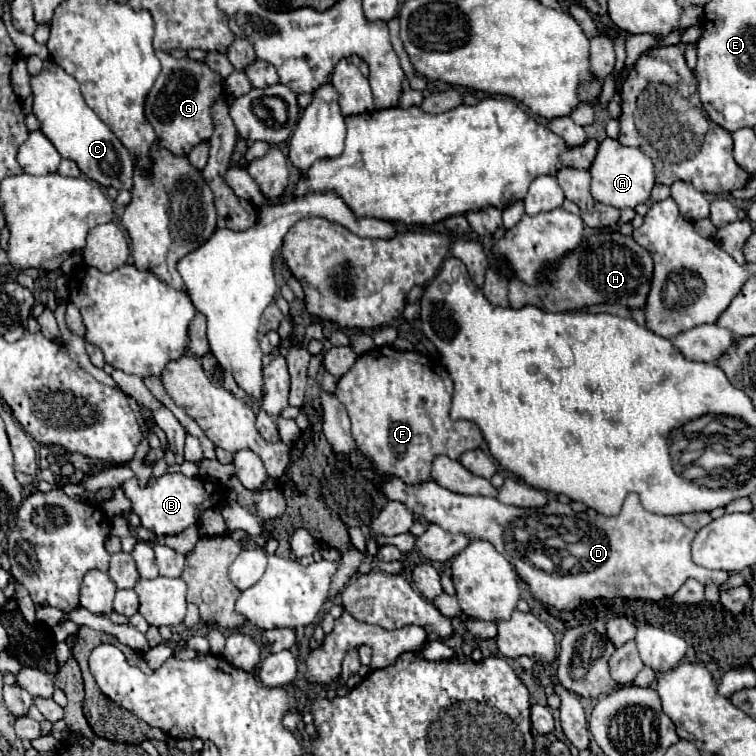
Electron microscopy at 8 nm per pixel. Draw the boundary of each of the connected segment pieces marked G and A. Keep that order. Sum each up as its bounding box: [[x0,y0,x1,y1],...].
[[146,52,224,154],[590,138,654,208]]

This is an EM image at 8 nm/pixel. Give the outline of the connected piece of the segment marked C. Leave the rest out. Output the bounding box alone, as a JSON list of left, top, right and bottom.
[30,58,134,190]

